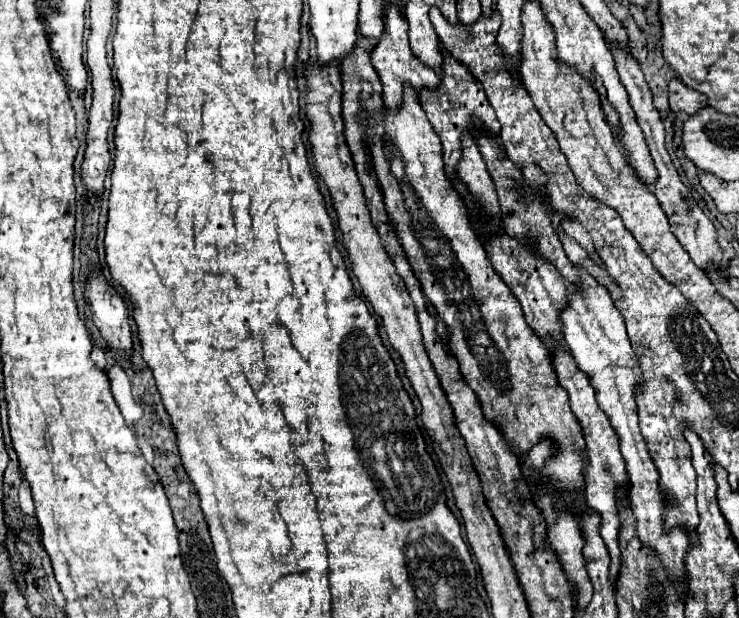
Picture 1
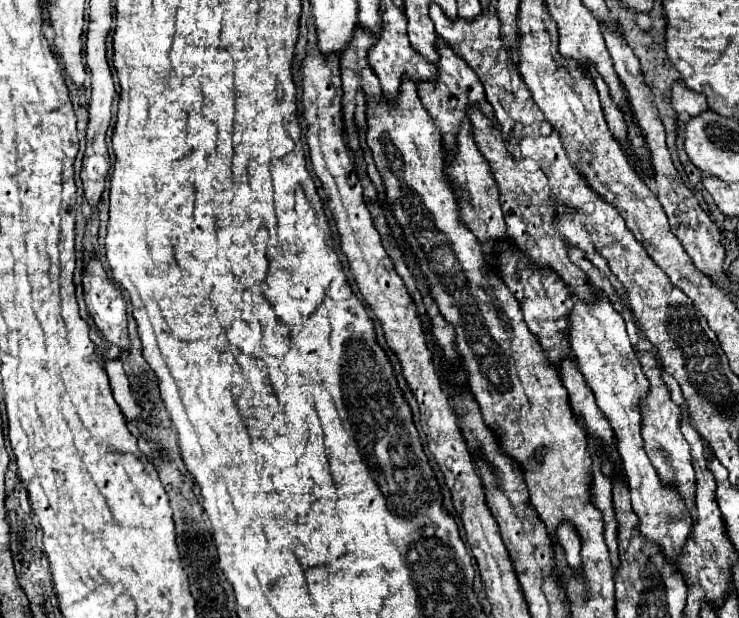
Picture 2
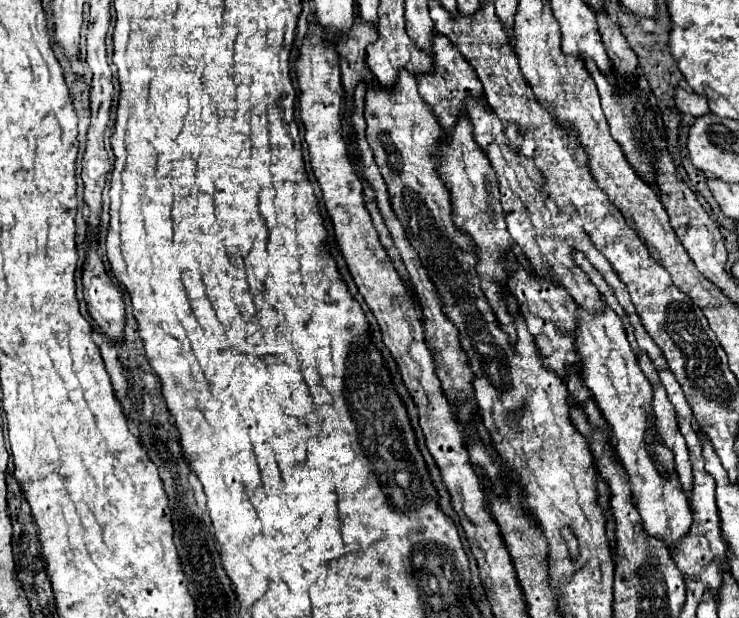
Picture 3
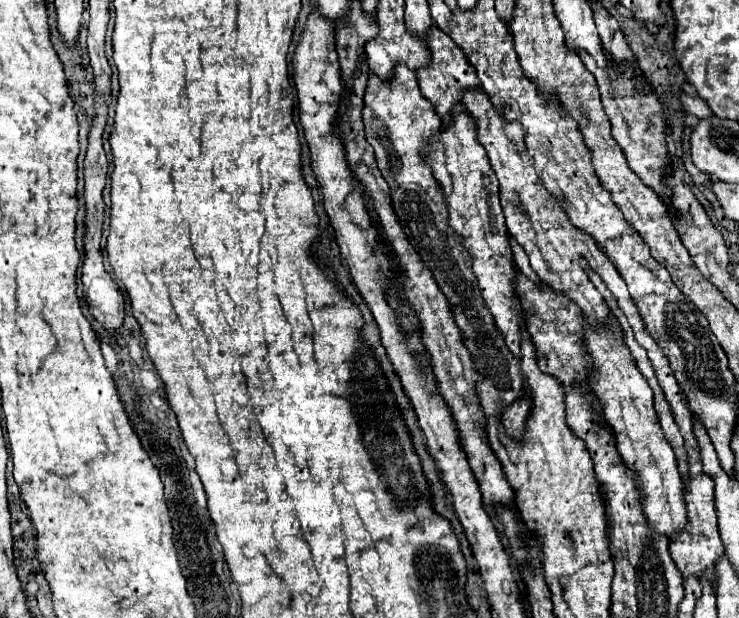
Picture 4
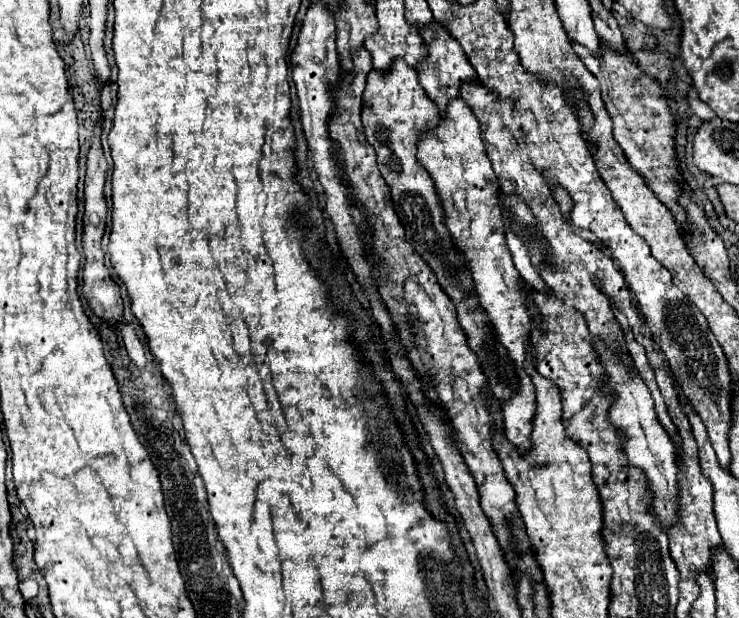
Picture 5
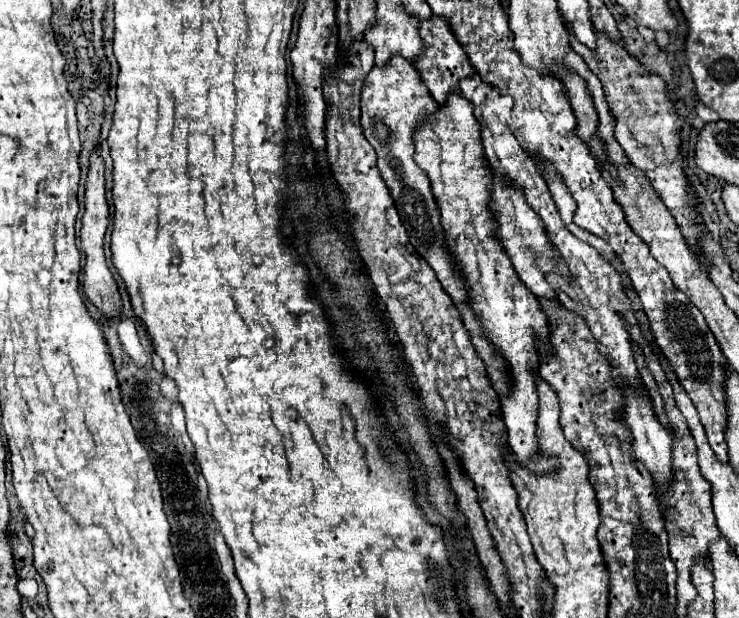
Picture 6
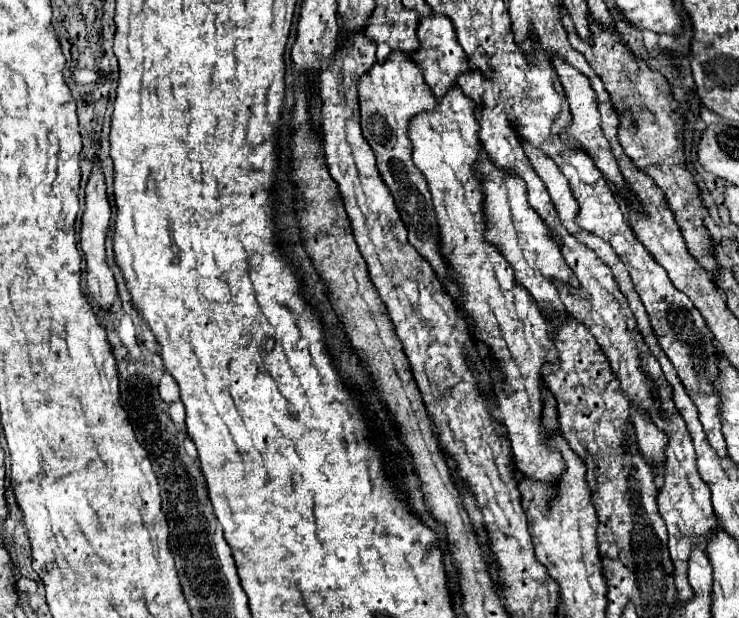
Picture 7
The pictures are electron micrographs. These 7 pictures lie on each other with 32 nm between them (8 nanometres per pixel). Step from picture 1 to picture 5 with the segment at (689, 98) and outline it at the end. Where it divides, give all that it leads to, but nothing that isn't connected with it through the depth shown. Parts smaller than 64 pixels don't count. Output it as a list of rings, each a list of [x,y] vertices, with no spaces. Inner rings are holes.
[[[690,98],[690,108],[692,108],[692,112],[694,112],[698,118],[702,118],[702,120],[712,120],[712,118],[716,118],[716,114],[714,114],[702,100],[698,100],[698,98]]]

